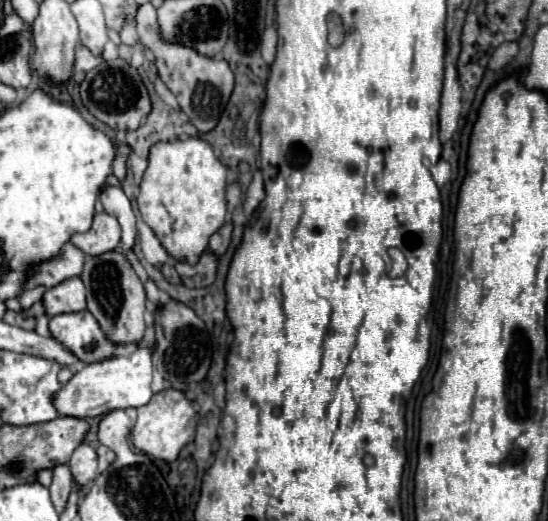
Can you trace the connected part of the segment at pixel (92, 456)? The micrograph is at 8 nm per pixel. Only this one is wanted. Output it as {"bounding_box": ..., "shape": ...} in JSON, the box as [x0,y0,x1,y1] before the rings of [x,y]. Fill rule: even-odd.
{"bounding_box":[68,443,98,485],"shape":[[[82,443],[70,457],[68,461],[70,469],[72,469],[72,475],[74,479],[84,485],[88,483],[90,479],[96,477],[96,465],[98,465],[98,455],[96,455],[96,449],[88,443]]]}

